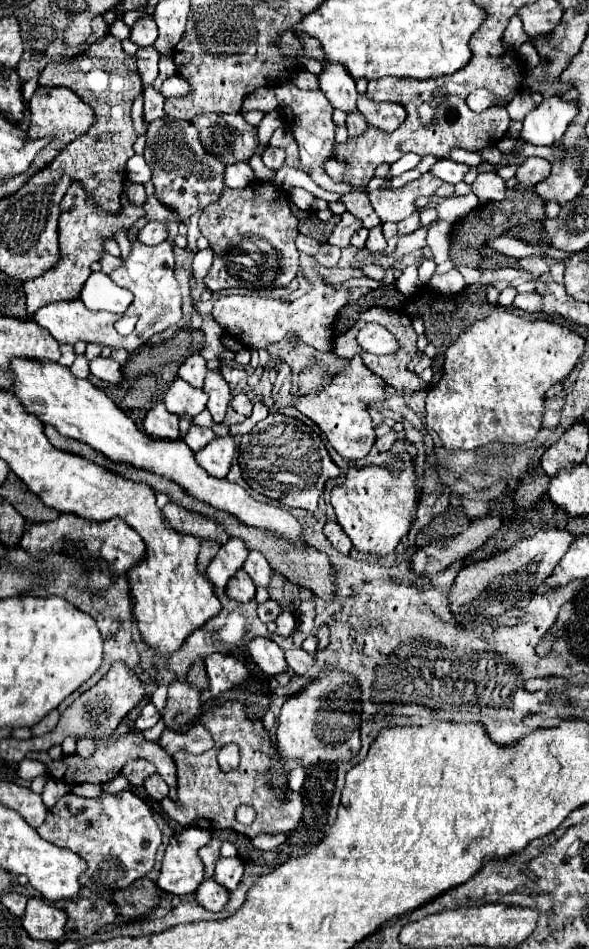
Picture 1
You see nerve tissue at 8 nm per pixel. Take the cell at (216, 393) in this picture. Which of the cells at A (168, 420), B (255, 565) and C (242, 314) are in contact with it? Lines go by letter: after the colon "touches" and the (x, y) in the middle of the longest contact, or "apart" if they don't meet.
A: apart
B: apart
C: apart

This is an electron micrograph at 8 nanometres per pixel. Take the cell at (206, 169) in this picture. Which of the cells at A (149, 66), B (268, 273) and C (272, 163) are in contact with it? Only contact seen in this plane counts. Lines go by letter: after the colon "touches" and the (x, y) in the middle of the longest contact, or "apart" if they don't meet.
A: apart
B: touches (215, 201)
C: apart

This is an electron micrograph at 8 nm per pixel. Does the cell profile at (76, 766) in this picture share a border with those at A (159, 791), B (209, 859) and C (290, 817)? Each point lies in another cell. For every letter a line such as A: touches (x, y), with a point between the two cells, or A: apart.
A: touches (162, 779)
B: apart
C: touches (176, 770)

